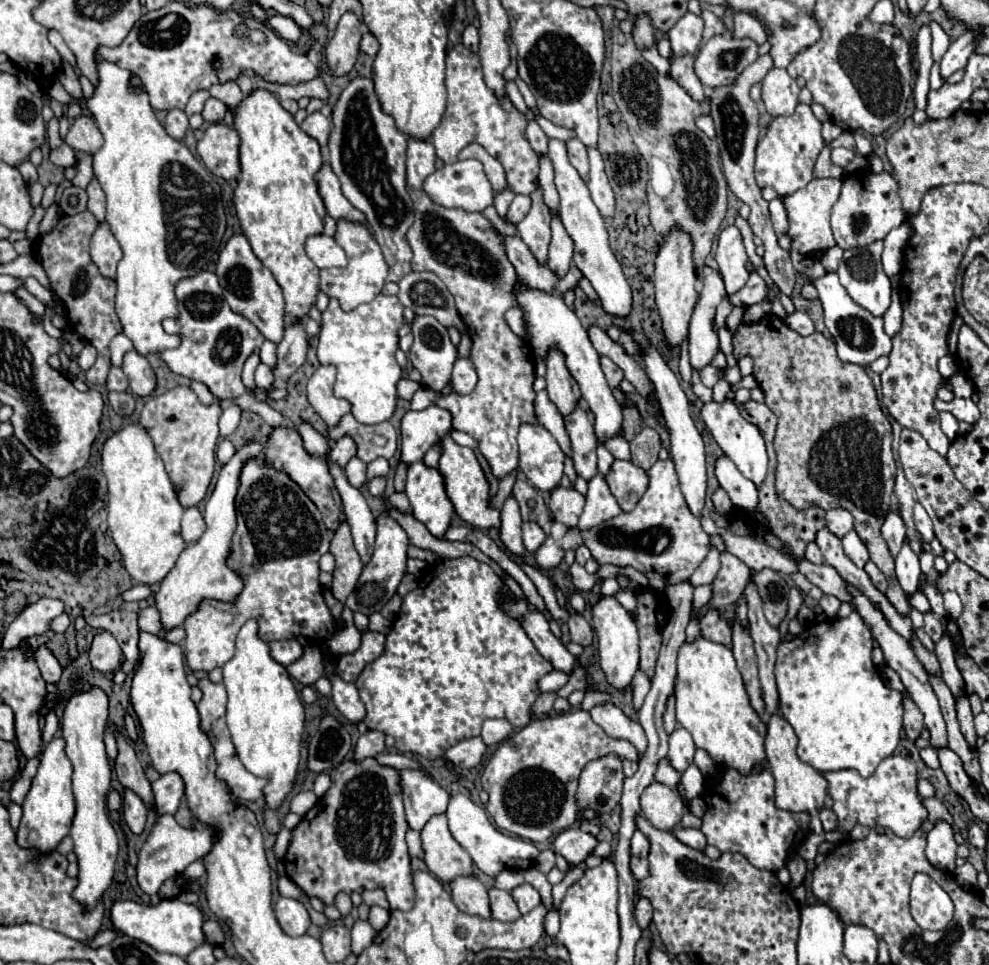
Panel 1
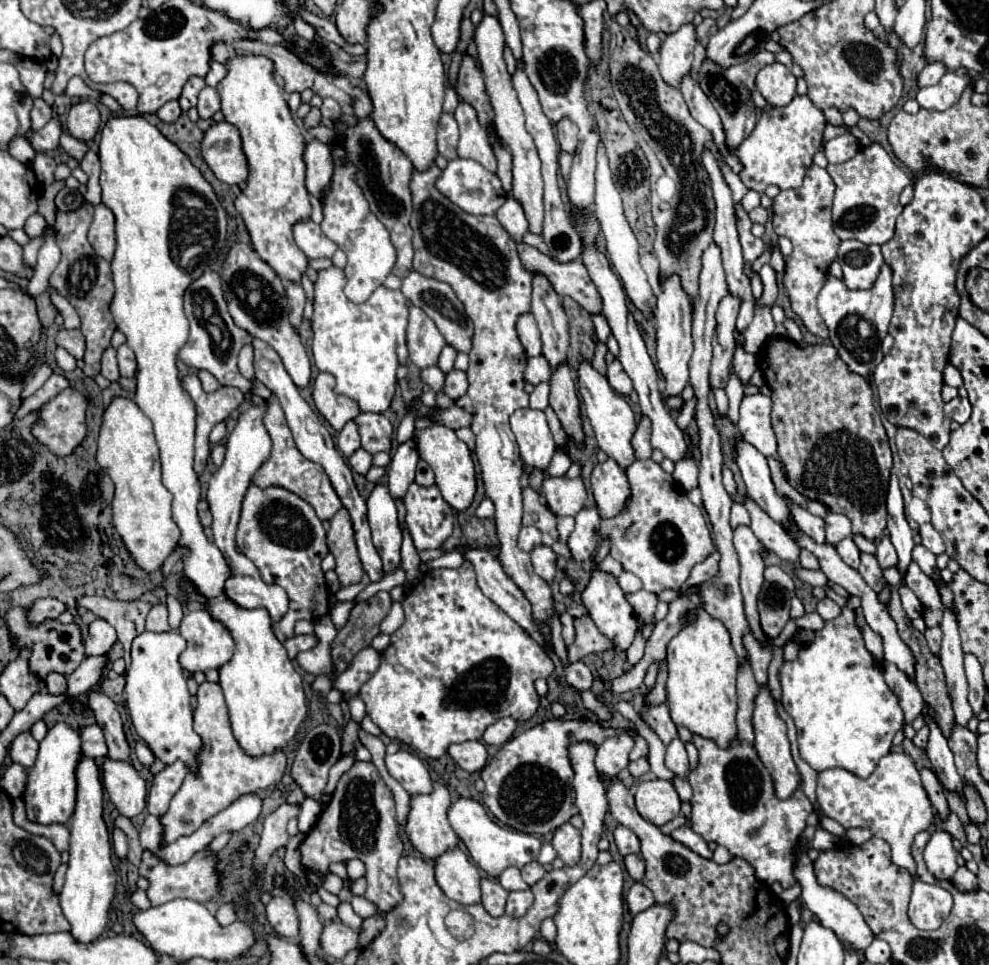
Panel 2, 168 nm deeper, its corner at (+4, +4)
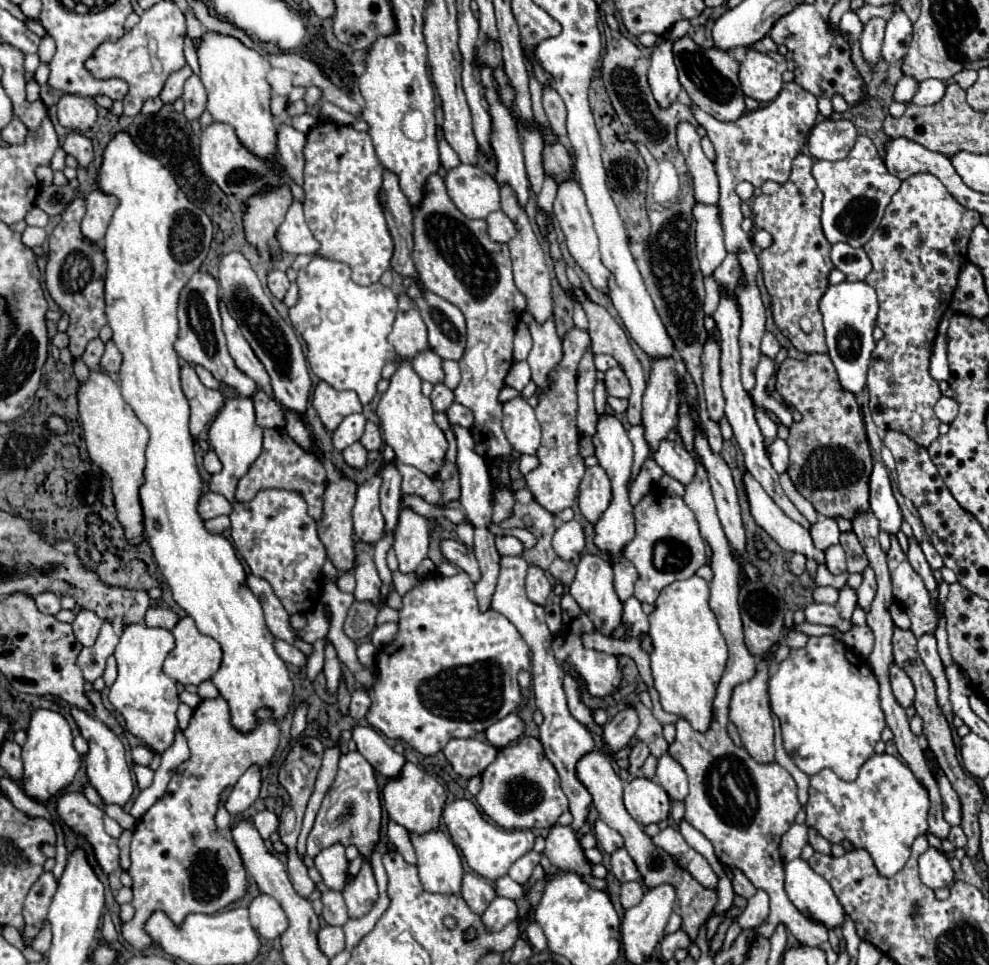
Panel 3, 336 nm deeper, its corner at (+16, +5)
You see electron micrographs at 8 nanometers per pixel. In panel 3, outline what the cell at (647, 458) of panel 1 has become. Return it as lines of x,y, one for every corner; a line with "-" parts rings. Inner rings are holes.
572,286
570,294
572,294
574,300
582,306
582,310
586,312
586,316
588,316
588,320
590,320
588,334
590,334
590,338
592,338
592,352
594,352
594,354
610,354
610,356
614,356
614,358
620,362
620,366
622,366
626,378
630,380
632,394
630,394
630,398
628,398
628,400
630,400
630,406
628,406
628,410
626,410
626,416
628,416
628,422
630,422
630,424
640,424
640,422
642,422
642,394
644,394
644,388
646,388
646,380
644,380
644,374
642,374
642,366
640,366
638,358
634,356
630,344
628,344
628,338
626,338
624,330
614,322
614,318
606,312
606,308
602,308
602,306
596,304
596,302
592,302
592,300
586,296
586,292
584,292
582,288

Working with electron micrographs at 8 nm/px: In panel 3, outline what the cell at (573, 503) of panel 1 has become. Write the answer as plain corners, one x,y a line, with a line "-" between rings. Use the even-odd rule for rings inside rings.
572,328
564,336
564,356
558,368
550,374
554,384
548,392
540,392
540,402
536,406
536,418
542,426
542,444
538,448
538,460
540,466
526,474
526,484
530,492
534,494
534,500
546,508
552,514
558,514
564,508
570,508
578,496
578,484
584,476
584,460
578,454
578,442
580,434
576,430
576,368
590,346
588,332
582,332
578,328

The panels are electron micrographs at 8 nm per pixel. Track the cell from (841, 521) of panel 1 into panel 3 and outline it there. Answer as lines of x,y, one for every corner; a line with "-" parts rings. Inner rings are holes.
818,516
818,522
812,524
812,528
810,528
810,534
812,534
814,546
820,548
820,550
826,550
828,546
838,544
840,530
838,530
838,524
836,524
834,518

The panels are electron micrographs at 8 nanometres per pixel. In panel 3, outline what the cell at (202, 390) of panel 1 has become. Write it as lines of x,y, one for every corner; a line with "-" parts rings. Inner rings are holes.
194,366
194,370
196,370
196,374
198,374
200,382
202,382
206,388
214,388
214,390
216,390
216,388
220,388
220,382
216,382
208,370
204,370
202,366

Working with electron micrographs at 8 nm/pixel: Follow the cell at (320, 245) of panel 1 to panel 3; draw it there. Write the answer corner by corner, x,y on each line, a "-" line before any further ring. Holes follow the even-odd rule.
294,202
288,208
284,222
278,226
278,242
284,252
290,252
294,256
316,254
320,250
320,244
316,242
304,220
300,202

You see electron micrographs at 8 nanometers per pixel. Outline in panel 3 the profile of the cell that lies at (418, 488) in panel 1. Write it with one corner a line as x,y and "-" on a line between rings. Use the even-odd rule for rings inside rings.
404,506
398,516
398,526
394,530
394,550
400,562
400,572
414,572
418,564
428,554
432,532
432,520
416,514
412,508

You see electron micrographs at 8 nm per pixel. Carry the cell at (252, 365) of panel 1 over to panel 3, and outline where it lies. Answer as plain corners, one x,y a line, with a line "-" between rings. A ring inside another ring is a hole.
258,390
254,396
254,408
256,408
256,424
262,426
262,428
268,428
268,426
284,426
284,418
282,418
282,412
280,412
280,406
268,398
262,390

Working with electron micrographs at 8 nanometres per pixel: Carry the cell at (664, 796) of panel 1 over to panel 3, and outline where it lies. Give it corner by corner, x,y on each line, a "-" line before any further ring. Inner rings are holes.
634,778
624,786
624,806
638,824
646,826
668,818
670,798
658,782

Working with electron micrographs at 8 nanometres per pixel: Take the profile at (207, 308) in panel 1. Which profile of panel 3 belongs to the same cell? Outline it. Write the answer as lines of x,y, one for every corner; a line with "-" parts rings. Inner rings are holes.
196,272
188,284
180,292
180,302
178,302
178,322
180,322
180,332
178,340
174,342
174,350
182,360
188,364
198,364
204,366
218,382
230,386
236,390
240,396
254,396
258,386
256,382
240,372
226,348
226,338
222,332
222,322
220,322
220,308
218,308
218,282
204,272

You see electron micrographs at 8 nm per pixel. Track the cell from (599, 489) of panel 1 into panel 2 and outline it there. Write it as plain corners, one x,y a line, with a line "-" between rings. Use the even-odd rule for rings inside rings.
582,509
576,515
576,527
568,537
568,549
574,561
586,561
598,547
600,541
600,515
596,509

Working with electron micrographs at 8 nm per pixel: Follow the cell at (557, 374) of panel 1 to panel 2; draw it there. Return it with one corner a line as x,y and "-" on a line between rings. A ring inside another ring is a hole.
532,275
532,315
542,333
542,355
554,369
568,355
568,315
552,283
544,275

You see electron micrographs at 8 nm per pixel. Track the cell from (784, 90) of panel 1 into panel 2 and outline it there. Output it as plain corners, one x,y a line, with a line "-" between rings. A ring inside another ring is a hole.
772,63
756,75
756,89
774,107
784,107
796,95
796,77
782,63

